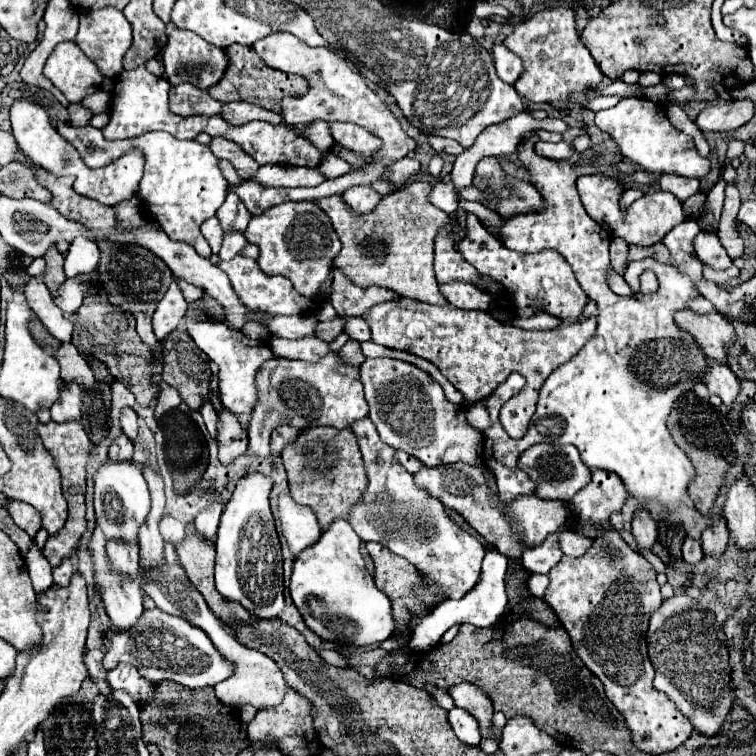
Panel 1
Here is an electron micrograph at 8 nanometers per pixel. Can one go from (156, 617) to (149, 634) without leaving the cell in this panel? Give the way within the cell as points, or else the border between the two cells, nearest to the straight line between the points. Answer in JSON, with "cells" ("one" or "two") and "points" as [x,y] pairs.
{"cells":"one","points":[[146,623]]}

